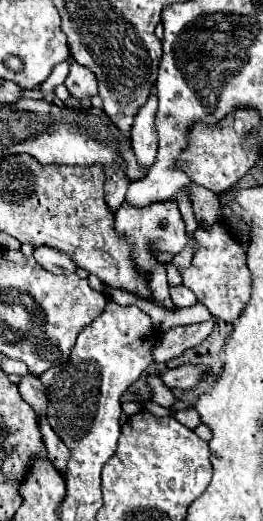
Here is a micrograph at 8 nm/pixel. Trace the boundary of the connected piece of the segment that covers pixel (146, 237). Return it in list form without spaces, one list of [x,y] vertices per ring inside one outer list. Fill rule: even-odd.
[[[168,199],[164,203],[152,203],[152,207],[132,207],[128,201],[124,201],[118,207],[118,211],[116,211],[116,231],[126,235],[128,241],[134,245],[134,251],[132,251],[134,263],[148,277],[152,275],[152,269],[156,265],[160,265],[160,261],[148,251],[148,243],[152,243],[152,245],[166,245],[166,251],[174,253],[174,255],[178,251],[182,251],[186,245],[190,245],[190,243],[196,245],[196,241],[186,235],[184,221],[182,221],[182,215],[180,215],[178,205],[176,205],[174,199]]]

